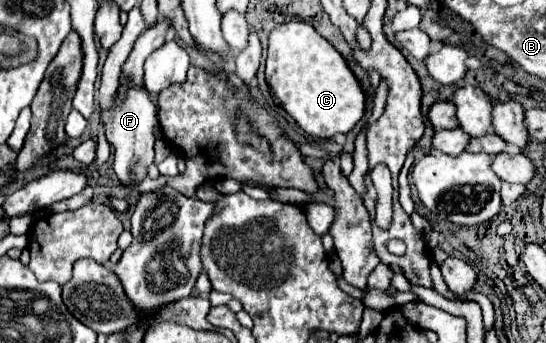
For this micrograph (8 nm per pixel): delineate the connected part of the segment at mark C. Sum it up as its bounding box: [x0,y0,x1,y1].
[266,21,366,139]

